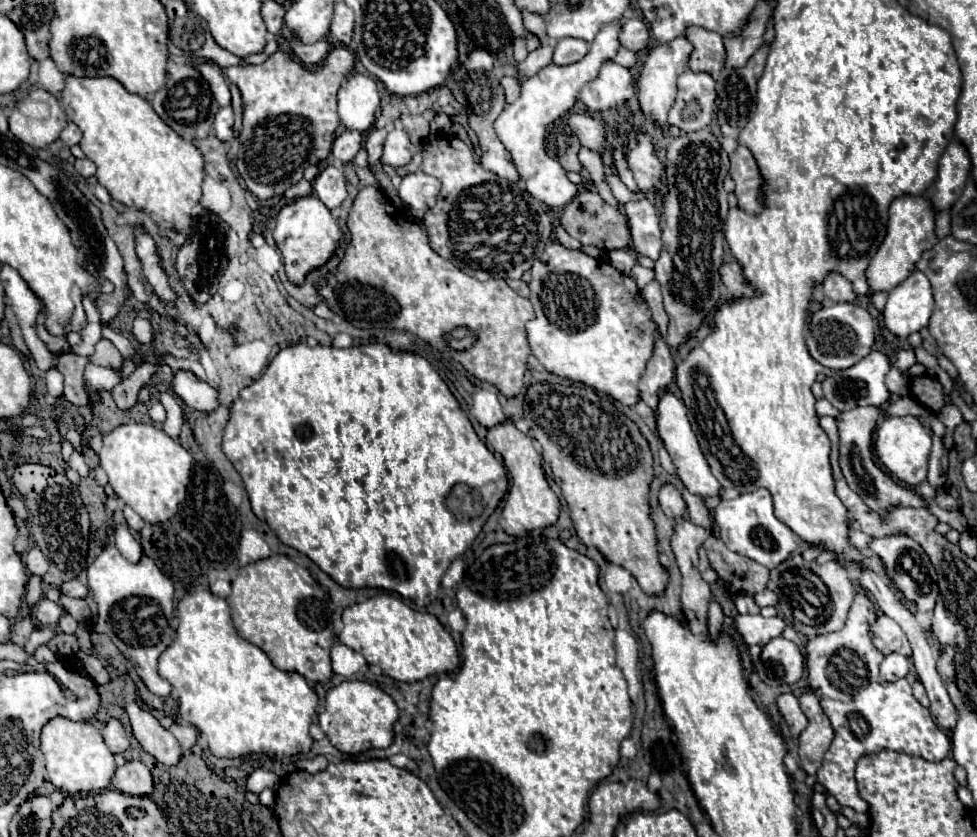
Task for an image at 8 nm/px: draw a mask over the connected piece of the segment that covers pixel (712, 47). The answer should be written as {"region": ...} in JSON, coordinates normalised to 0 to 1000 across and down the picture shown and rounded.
{"region":[[[702,31],[698,43],[708,53],[708,65],[704,72],[704,79],[708,84],[723,84],[731,93],[735,93],[743,62],[741,62],[741,50],[739,43],[733,38],[725,38],[714,31]]]}

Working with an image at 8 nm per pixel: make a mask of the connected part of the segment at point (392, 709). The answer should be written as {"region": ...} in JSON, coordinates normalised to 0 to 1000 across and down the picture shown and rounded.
{"region":[[[352,812],[334,827],[332,846],[334,848],[325,855],[325,865],[348,898],[364,903],[379,894],[397,894],[401,889],[401,867],[407,860],[407,843],[387,820],[368,812]]]}

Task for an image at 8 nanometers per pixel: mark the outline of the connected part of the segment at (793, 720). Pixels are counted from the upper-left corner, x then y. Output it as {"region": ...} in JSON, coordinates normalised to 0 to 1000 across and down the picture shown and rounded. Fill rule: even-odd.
{"region":[[[800,829],[796,834],[796,848],[798,848],[798,853],[800,853],[800,858],[802,858],[802,863],[805,863],[807,872],[809,872],[809,877],[811,877],[811,882],[817,882],[819,875],[825,870],[827,860],[825,860],[823,851],[819,848],[815,832],[813,829]]]}

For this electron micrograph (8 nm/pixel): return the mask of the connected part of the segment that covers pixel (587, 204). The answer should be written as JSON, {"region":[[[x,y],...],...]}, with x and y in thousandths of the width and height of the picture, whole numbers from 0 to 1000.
{"region":[[[604,227],[594,229],[583,244],[577,246],[575,258],[573,258],[573,268],[579,272],[579,277],[581,277],[585,284],[594,287],[596,292],[612,294],[612,296],[618,296],[618,299],[641,296],[641,294],[647,289],[641,256],[639,256],[633,246],[620,244],[620,241],[614,237],[612,229],[604,229]]]}

